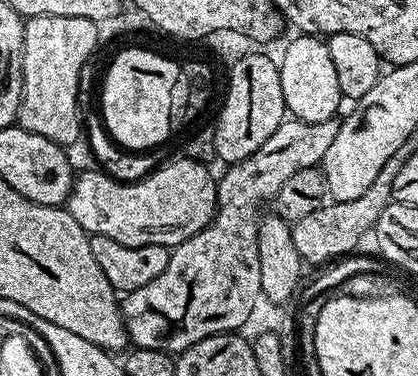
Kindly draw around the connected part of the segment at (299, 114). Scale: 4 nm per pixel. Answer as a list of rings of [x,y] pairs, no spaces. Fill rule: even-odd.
[[[304,33],[296,36],[285,47],[279,58],[281,88],[285,110],[292,118],[301,119],[304,123],[327,121],[338,113],[337,106],[343,103],[339,89],[339,77],[335,77],[335,65],[331,61],[329,44],[324,38]]]

